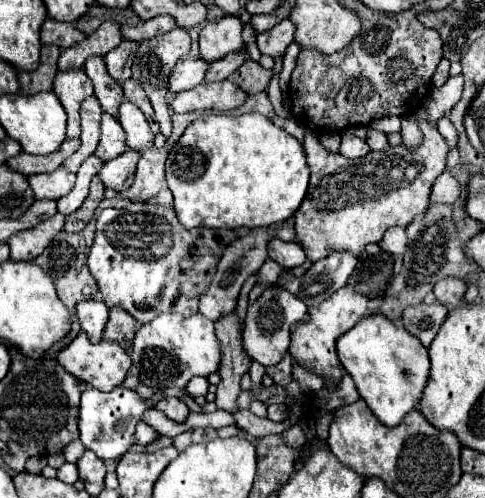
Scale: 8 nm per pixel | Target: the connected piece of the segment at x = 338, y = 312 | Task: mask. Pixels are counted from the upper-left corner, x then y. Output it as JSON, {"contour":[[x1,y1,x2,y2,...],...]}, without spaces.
{"contour":[[343,286,341,290,333,292,333,296,329,296,327,300,319,302,317,306,311,306,309,308,311,320,293,326,289,354,295,358,295,362,311,366,319,376,341,380,341,368,337,366,339,358,337,358,337,352,335,352,335,342,353,324,357,324,357,320,373,314,373,310,369,308,369,302,371,300,365,294,357,292,353,286]]}

